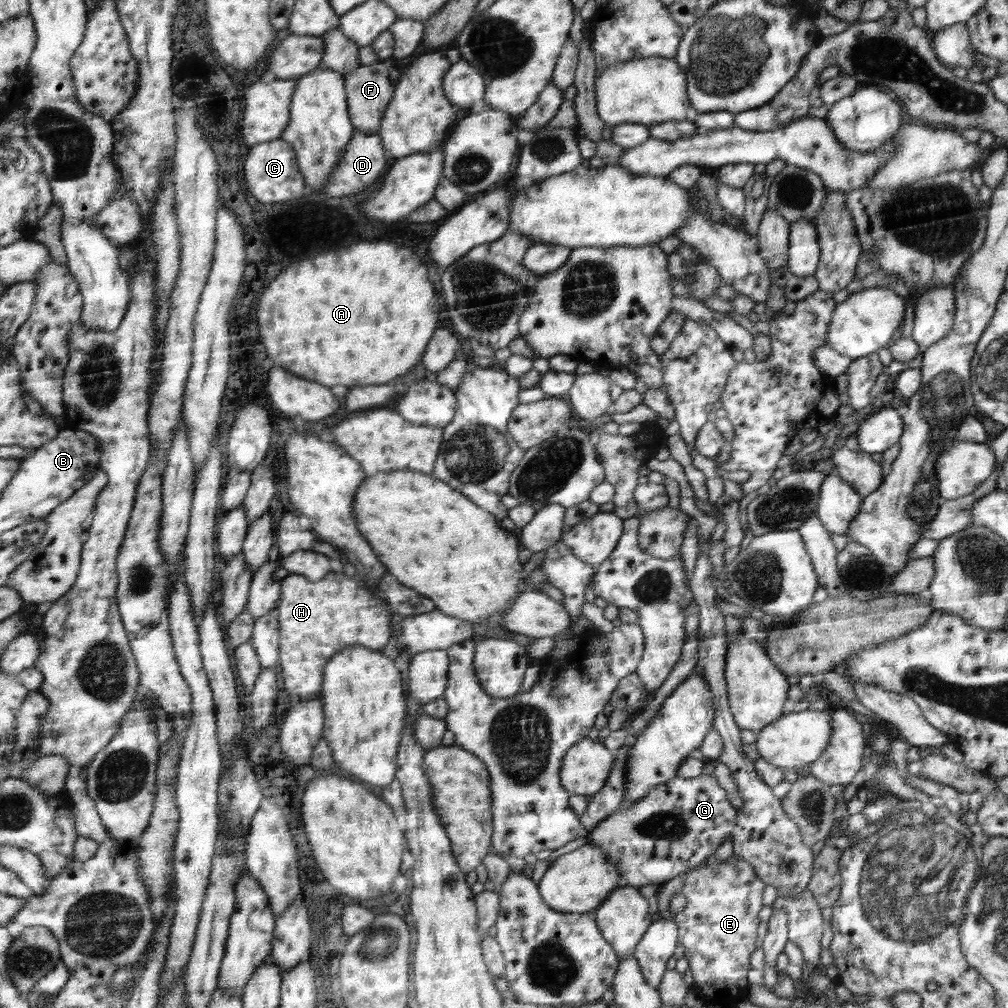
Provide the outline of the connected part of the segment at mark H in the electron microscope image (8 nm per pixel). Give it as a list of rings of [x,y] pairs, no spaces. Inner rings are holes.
[[[330,571],[324,580],[308,582],[305,575],[290,573],[280,580],[281,598],[278,622],[281,631],[280,668],[284,691],[297,702],[322,698],[322,681],[326,663],[342,649],[358,645],[381,651],[389,644],[391,609],[358,578]]]

